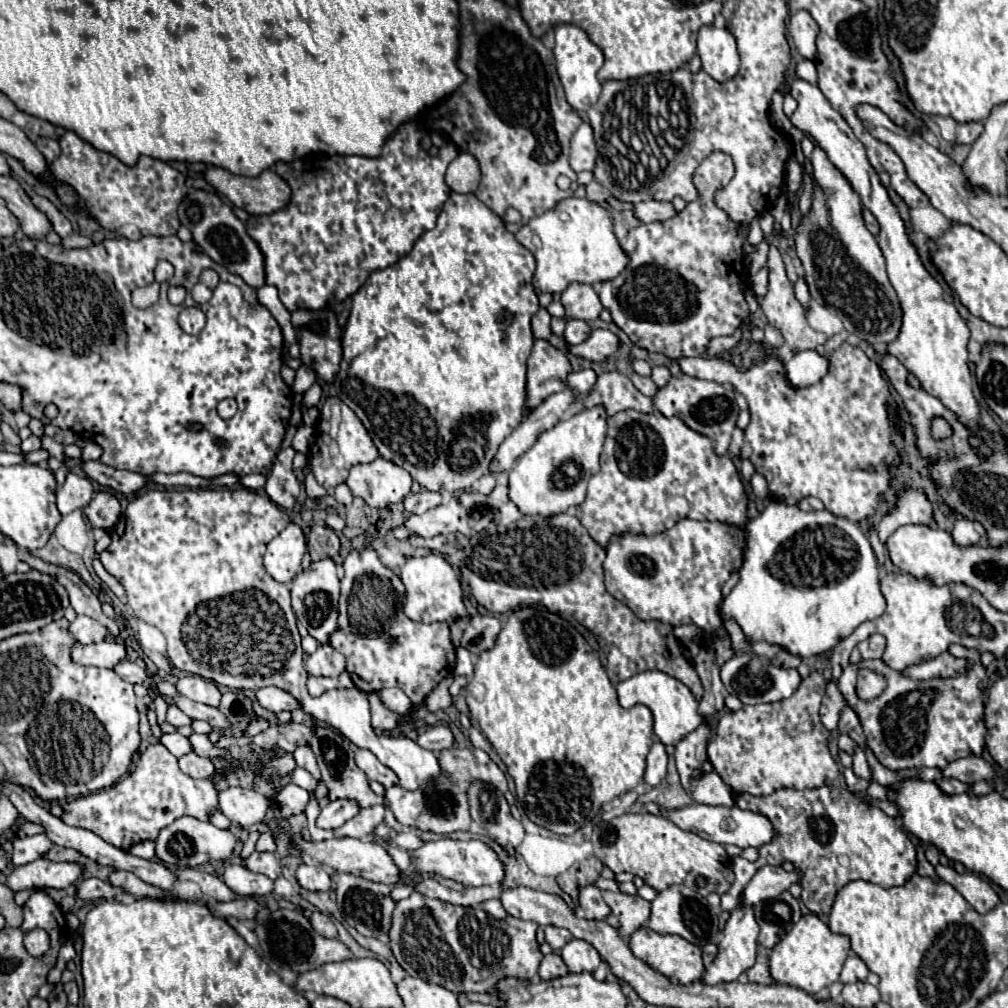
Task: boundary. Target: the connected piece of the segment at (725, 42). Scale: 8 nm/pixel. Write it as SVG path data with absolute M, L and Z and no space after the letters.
M713 25L701 27L697 35L697 55L701 57L703 71L719 83L733 79L739 71L741 61L737 45L727 29L717 29Z

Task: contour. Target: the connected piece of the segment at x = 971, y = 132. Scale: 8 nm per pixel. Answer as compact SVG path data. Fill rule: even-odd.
M969 121L969 123L959 123L957 125L957 143L973 143L983 131L983 123L979 121Z

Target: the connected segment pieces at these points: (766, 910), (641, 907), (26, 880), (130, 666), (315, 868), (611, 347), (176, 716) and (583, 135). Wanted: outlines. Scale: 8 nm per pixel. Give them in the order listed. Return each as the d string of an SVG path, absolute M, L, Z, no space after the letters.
M783 891L779 897L755 905L755 917L761 927L759 945L773 949L801 919L799 901L789 891Z
M605 891L603 899L611 907L613 915L617 915L617 919L621 923L619 935L625 941L629 941L631 933L637 931L641 925L645 925L647 919L649 919L649 907L651 907L651 903L641 899L639 895L625 895L625 893Z
M39 857L23 867L17 867L9 879L7 887L11 891L21 889L65 889L73 885L83 873L83 865L75 861L51 861Z
M125 659L125 663L119 663L117 667L113 667L119 675L121 675L121 679L125 679L127 683L145 683L147 681L147 671L141 667L141 665L137 665L137 663L133 663L133 661L127 661Z
M309 863L299 865L297 881L307 891L329 891L331 889L331 877L319 865L309 865Z
M595 329L589 339L579 345L569 345L569 353L589 359L593 363L603 363L619 349L619 337L605 329Z
M169 705L167 721L169 721L171 725L175 725L175 727L183 727L183 725L191 725L191 723L193 723L191 717L187 717L179 707L173 707L173 705Z
M583 123L571 139L571 167L579 171L593 171L597 159L597 145L593 139L593 129L589 123Z

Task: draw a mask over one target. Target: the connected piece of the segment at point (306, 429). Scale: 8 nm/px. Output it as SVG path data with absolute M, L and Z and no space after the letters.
M301 425L293 437L293 449L295 451L301 451L301 453L307 453L309 445L313 443L313 427L309 425Z

